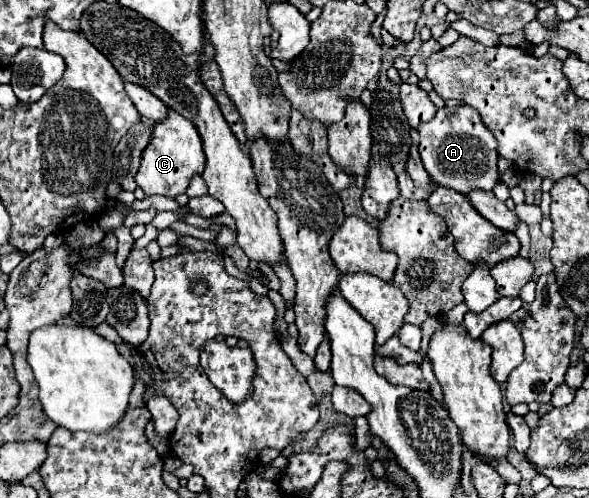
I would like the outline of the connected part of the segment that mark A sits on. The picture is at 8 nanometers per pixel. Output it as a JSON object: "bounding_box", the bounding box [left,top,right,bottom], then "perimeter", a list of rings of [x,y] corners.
{"bounding_box":[417,106,499,194],"perimeter":[[[471,106],[439,108],[435,118],[425,122],[417,130],[419,130],[419,154],[423,166],[439,186],[465,194],[475,188],[491,190],[499,180],[497,140],[491,132],[487,132],[481,114]]]}

